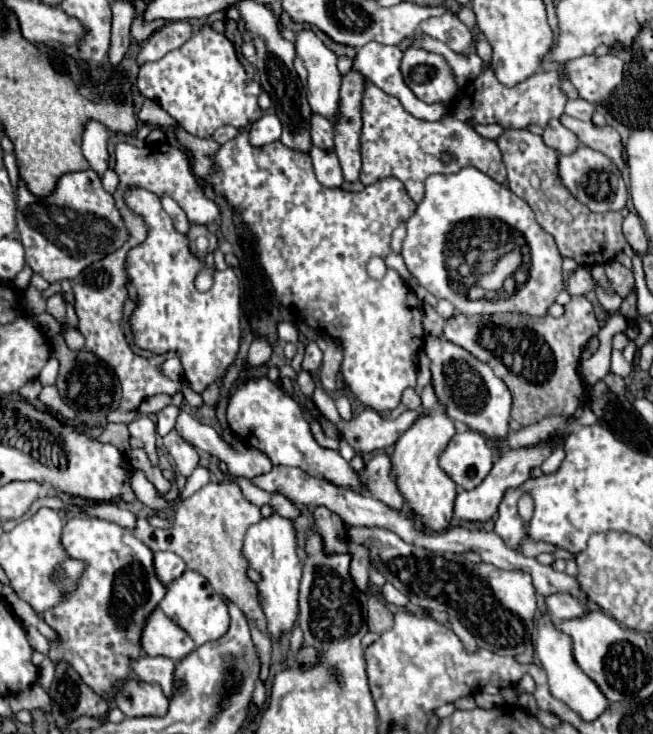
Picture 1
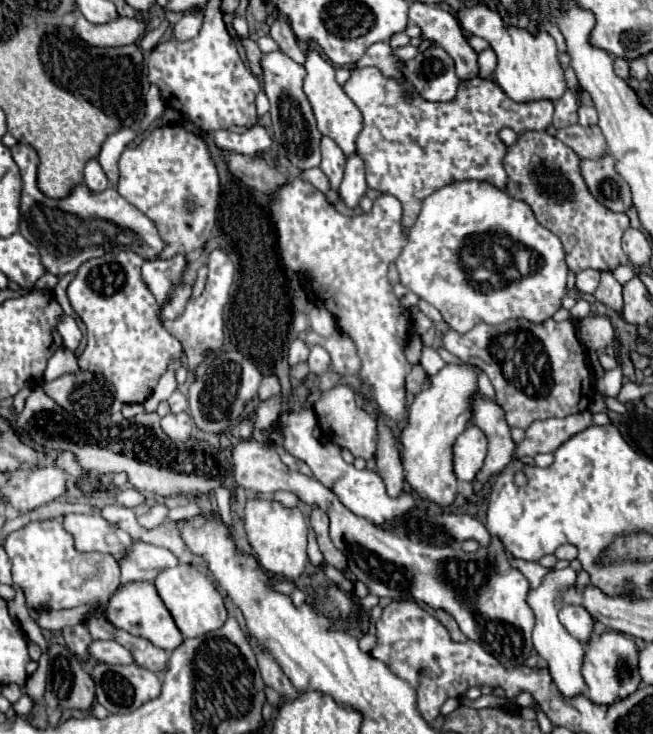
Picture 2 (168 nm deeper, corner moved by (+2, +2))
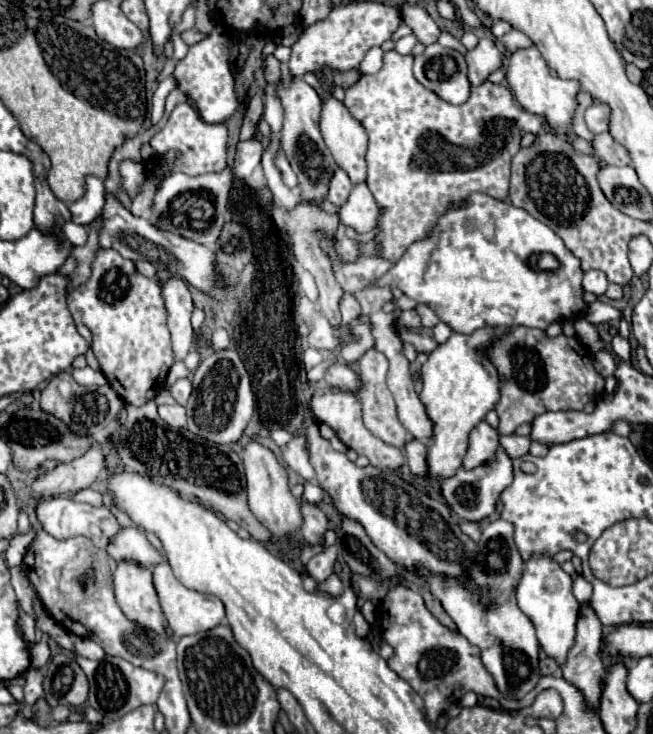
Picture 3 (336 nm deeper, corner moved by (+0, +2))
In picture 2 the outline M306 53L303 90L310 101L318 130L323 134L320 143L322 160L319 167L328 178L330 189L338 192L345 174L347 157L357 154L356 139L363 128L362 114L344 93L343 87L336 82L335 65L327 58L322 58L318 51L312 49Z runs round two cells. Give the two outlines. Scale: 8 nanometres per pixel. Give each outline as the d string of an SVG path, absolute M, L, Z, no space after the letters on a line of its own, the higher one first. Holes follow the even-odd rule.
M312 49L306 53L306 62L303 64L306 70L303 90L310 101L318 130L323 136L332 138L345 156L357 154L356 139L363 128L359 108L344 93L343 87L336 82L335 65L327 58L322 58L318 51Z
M323 136L321 139L320 148L322 158L319 166L320 170L328 178L330 189L338 192L345 174L347 156L342 153L342 149L340 149L338 144L327 136Z

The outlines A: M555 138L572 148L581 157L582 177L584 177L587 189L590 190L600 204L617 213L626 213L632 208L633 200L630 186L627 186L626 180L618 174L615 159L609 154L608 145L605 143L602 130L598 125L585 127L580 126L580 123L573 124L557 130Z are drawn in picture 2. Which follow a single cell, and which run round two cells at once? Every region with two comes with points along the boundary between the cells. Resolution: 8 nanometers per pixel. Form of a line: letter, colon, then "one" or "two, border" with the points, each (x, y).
A: two, border (608, 154), (598, 158), (581, 159)

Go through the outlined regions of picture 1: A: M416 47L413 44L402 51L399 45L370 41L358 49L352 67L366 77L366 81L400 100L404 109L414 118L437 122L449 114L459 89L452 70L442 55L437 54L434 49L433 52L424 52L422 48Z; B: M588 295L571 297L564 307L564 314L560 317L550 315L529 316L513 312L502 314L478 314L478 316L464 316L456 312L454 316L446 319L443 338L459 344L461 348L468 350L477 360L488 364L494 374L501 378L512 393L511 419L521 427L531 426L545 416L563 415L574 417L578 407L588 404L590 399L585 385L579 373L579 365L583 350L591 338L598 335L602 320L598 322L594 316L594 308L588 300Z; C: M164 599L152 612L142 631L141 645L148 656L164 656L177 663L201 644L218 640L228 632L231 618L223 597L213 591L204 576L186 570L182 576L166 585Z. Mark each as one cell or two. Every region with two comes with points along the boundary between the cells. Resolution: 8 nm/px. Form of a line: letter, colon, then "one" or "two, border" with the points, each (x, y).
A: two, border (403, 51), (400, 61), (400, 74), (405, 85), (419, 99), (426, 103), (451, 101)
B: one
C: two, border (159, 606), (189, 636), (196, 646)

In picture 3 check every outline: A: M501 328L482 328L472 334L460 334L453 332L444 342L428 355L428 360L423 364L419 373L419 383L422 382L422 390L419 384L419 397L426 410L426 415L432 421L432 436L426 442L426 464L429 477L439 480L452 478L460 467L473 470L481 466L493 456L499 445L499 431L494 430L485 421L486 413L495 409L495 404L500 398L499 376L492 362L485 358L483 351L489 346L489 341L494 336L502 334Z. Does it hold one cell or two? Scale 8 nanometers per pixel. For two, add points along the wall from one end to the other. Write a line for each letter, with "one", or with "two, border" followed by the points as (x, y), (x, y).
A: two, border (484, 419), (468, 433), (467, 446), (462, 458), (463, 466)

